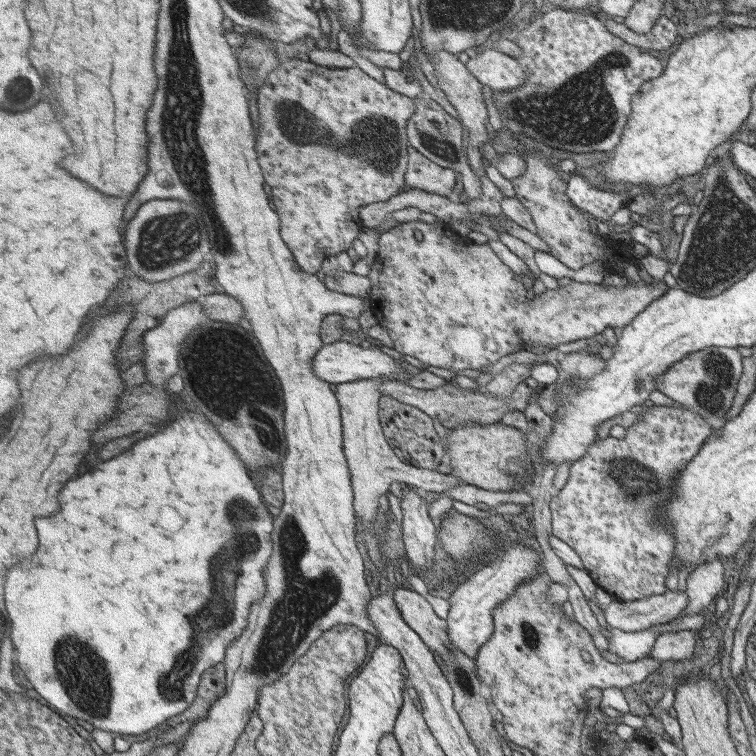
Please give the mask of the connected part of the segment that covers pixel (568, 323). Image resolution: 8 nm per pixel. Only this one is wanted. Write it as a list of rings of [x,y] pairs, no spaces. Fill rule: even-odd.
[[[409,221],[398,223],[394,227],[383,231],[377,239],[377,253],[366,275],[371,280],[371,292],[369,296],[369,310],[375,312],[375,318],[379,325],[387,329],[387,334],[393,342],[393,350],[403,354],[408,354],[417,358],[420,362],[437,368],[445,368],[454,371],[457,374],[458,370],[479,370],[482,366],[493,364],[497,360],[501,360],[502,356],[515,351],[524,349],[525,346],[543,346],[545,350],[555,348],[558,344],[565,344],[579,340],[580,338],[589,338],[595,334],[601,334],[605,328],[622,328],[625,324],[629,324],[637,313],[643,311],[647,307],[647,302],[651,302],[653,298],[659,296],[647,296],[647,294],[655,294],[653,290],[647,290],[645,286],[649,286],[651,282],[637,281],[636,283],[626,283],[625,286],[603,286],[603,284],[594,283],[579,283],[569,281],[569,283],[558,286],[554,289],[546,289],[543,293],[529,298],[529,292],[525,289],[525,284],[522,284],[521,276],[517,275],[500,260],[500,257],[493,252],[490,243],[475,244],[466,237],[461,237],[456,232],[452,232],[447,226],[441,223],[424,223],[422,221]],[[415,232],[421,234],[421,240],[414,238]]]

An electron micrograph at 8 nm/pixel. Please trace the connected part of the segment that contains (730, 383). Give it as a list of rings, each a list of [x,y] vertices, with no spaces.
[[[705,347],[685,355],[656,377],[656,390],[704,418],[721,418],[731,407],[737,379],[742,371],[742,356],[735,348]]]

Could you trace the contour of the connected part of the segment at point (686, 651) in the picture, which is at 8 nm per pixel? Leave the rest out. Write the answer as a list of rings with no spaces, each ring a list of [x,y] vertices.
[[[692,630],[658,634],[647,658],[653,658],[662,663],[687,660],[694,655],[696,639],[697,634]]]

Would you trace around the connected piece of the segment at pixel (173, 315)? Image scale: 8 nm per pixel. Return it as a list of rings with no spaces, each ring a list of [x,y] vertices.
[[[199,300],[187,302],[187,304],[182,304],[179,307],[172,309],[163,318],[159,326],[148,330],[144,334],[142,365],[145,366],[146,380],[164,391],[167,378],[173,376],[173,374],[179,374],[179,367],[181,367],[181,343],[185,342],[189,335],[193,335],[193,331],[197,327],[211,319],[203,313],[203,304]]]

